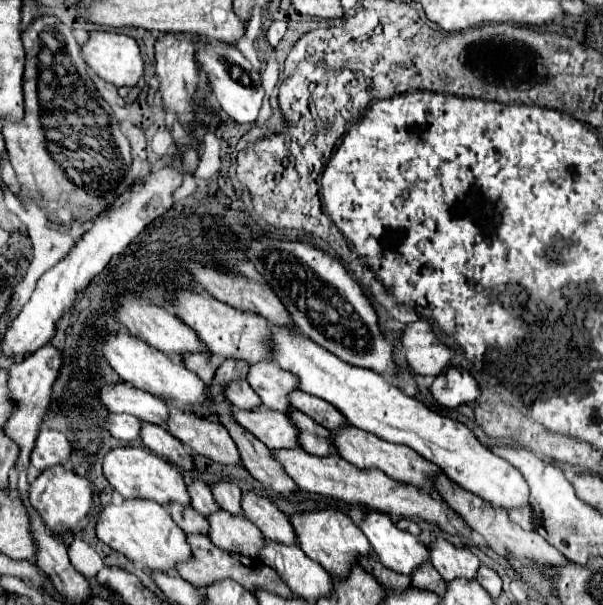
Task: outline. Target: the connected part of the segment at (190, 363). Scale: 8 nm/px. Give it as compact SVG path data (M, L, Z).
M183 357L183 365L189 371L197 373L205 381L205 385L209 385L209 381L215 375L215 369L209 365L209 361L205 361L205 357Z

